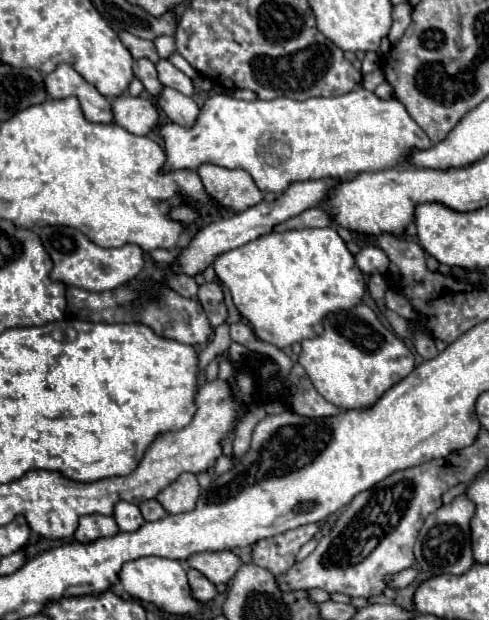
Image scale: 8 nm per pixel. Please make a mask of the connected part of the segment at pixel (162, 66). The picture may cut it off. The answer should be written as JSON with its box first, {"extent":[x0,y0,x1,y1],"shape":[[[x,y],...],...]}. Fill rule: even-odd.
{"extent":[156,58,194,96],"shape":[[[160,58],[160,62],[156,64],[156,70],[158,70],[158,80],[164,86],[174,88],[174,90],[178,90],[178,92],[182,92],[186,96],[192,96],[192,92],[194,92],[192,80],[184,72],[180,72],[174,64],[170,64],[168,60]]]}

